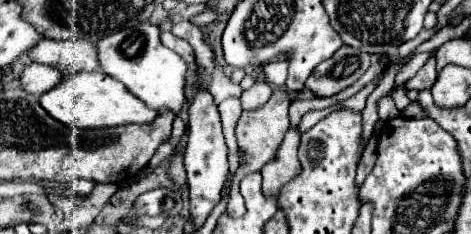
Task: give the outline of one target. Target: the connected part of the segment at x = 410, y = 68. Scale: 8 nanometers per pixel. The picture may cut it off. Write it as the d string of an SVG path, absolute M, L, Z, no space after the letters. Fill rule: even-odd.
M418 53L416 57L412 57L398 73L396 73L396 79L394 79L394 85L404 85L424 63L426 63L426 59L428 59L428 55L430 53Z

